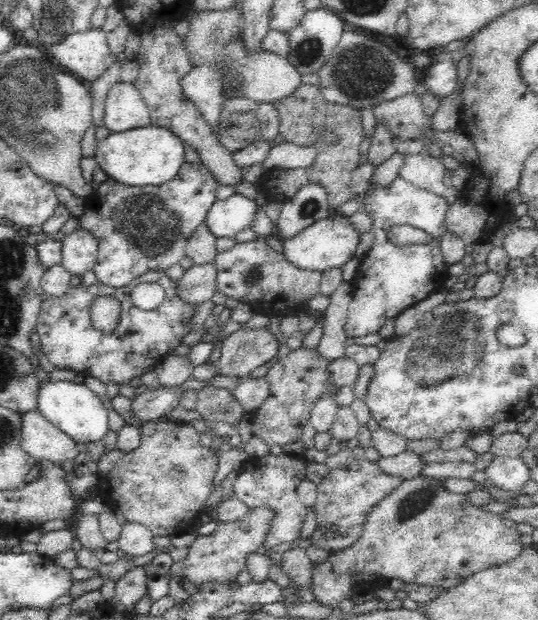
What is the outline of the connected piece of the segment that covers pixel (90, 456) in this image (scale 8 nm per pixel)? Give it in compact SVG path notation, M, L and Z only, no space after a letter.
M108 429L105 436L97 442L79 442L77 444L79 454L74 458L73 473L75 476L98 473L97 462L99 462L99 458L106 452L117 448L116 436L115 431Z

